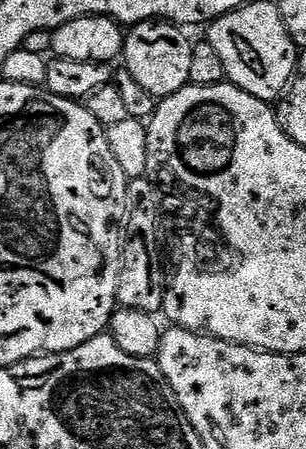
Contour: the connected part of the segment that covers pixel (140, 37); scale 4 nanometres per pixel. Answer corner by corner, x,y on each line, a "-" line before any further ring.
150,19
147,23
136,23
126,32
123,40
121,63
133,80
156,100
168,99
182,87
191,83
189,69
193,62
192,40
187,40
188,32
174,23
164,23
162,19

